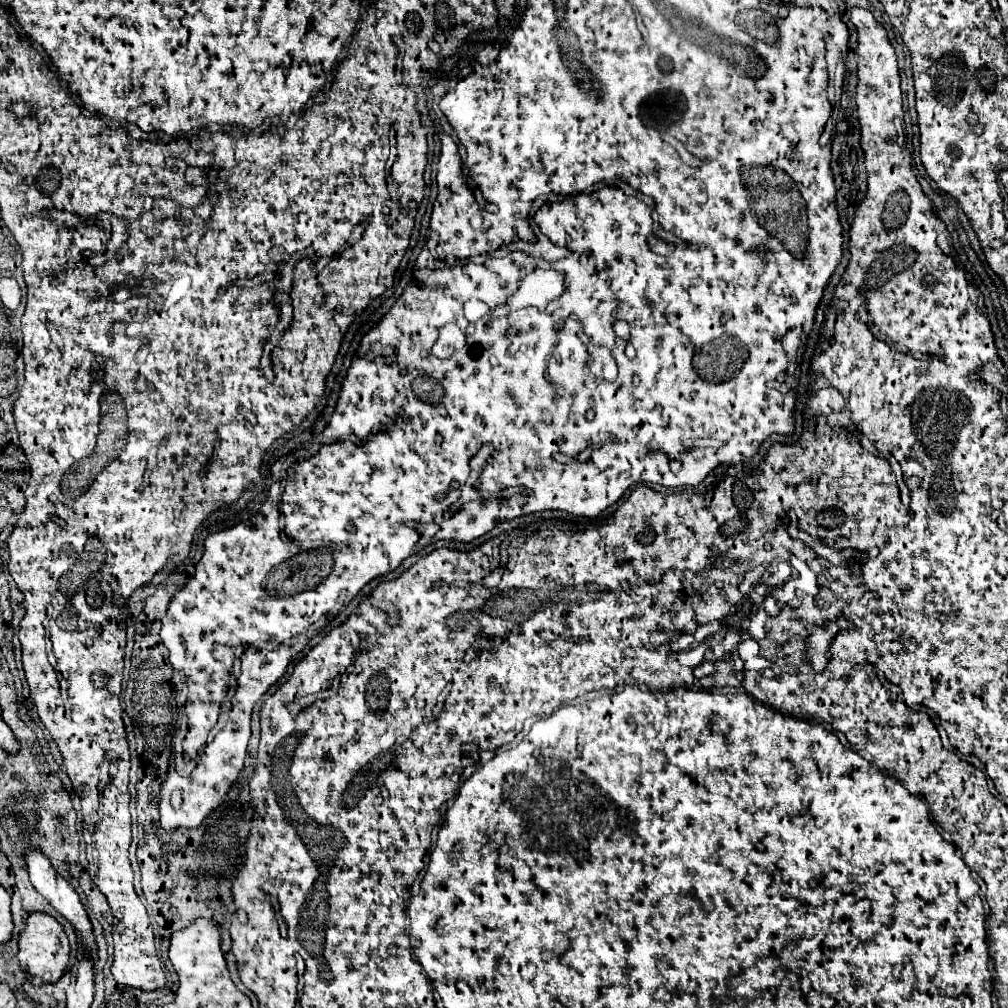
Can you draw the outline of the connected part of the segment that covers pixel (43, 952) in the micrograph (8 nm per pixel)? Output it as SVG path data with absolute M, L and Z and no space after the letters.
M32 912L26 920L26 930L20 934L18 940L18 960L20 966L28 970L28 974L42 978L42 982L58 982L60 976L66 972L68 962L70 962L70 942L64 932L64 926L56 922L54 916L46 912Z

